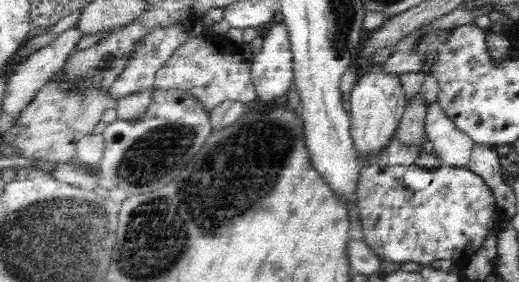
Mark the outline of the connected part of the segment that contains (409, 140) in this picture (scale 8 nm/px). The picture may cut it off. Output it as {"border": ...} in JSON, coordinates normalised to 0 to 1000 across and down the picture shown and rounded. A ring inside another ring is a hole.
{"border":[[[809,333],[782,372],[778,411],[761,468],[763,493],[775,514],[815,532],[813,514],[821,504],[817,433],[825,372]]]}

